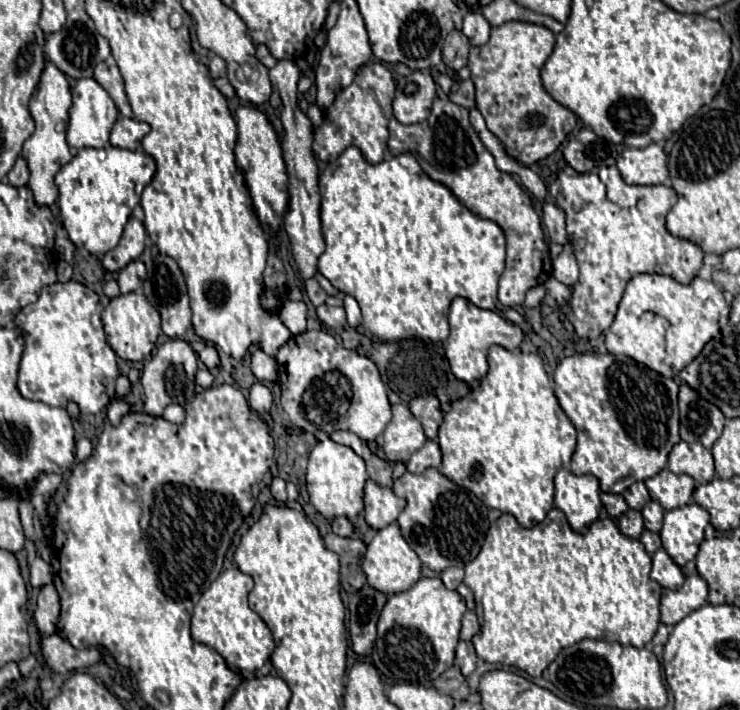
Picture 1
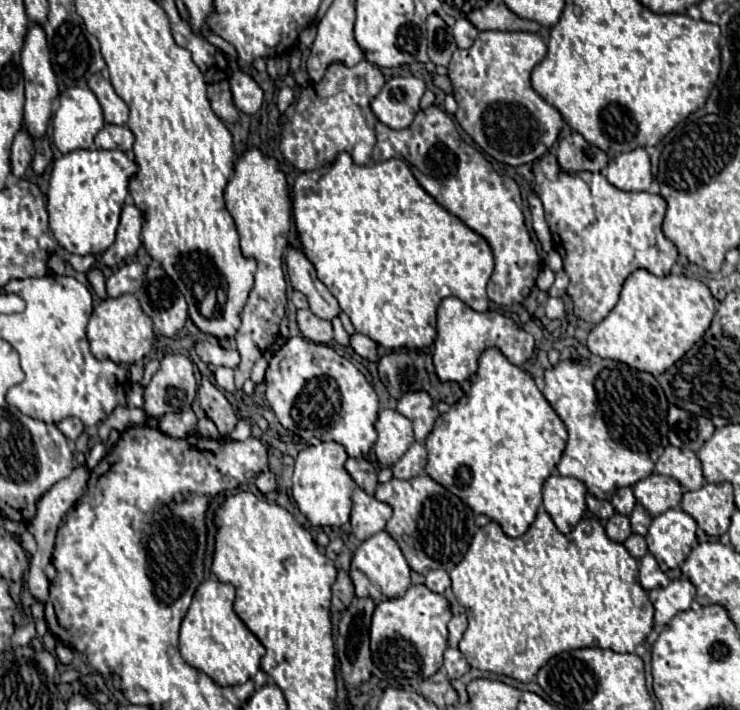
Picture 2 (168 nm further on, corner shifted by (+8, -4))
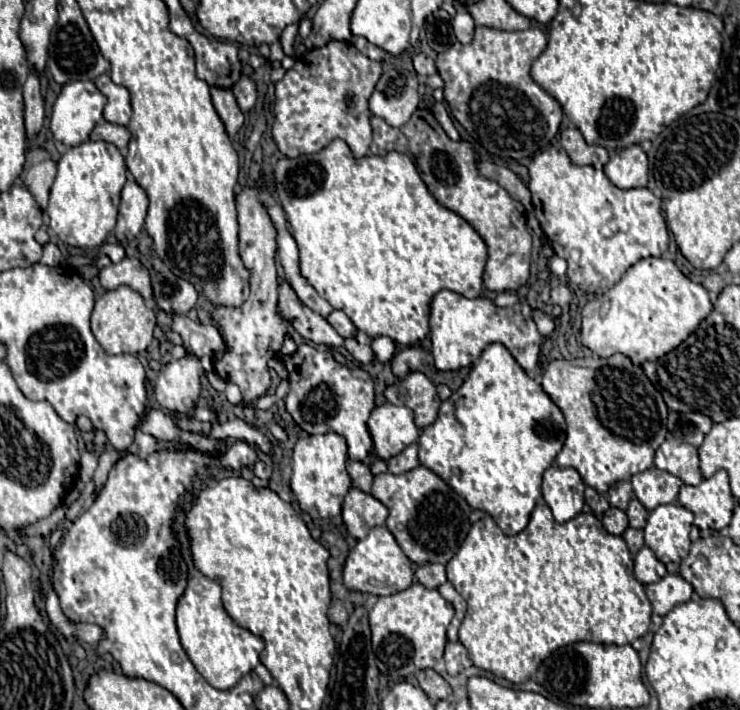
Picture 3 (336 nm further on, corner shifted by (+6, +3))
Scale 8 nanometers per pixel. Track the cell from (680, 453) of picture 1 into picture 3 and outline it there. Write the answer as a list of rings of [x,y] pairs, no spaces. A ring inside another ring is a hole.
[[[666,439],[656,451],[654,465],[662,471],[668,471],[680,477],[688,485],[698,485],[702,481],[702,471],[698,463],[698,449],[686,441]],[[700,475],[700,481],[698,481]]]

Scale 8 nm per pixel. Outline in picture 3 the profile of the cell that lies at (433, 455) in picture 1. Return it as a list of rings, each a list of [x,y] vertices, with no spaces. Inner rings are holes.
[[[412,443],[400,455],[388,461],[388,471],[398,475],[398,473],[408,473],[410,469],[416,469],[418,465],[420,465],[418,463],[418,443]]]

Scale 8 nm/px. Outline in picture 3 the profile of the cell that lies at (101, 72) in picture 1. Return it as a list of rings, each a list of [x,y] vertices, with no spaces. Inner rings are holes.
[[[100,75],[94,79],[96,87],[100,89],[100,93],[108,99],[106,107],[104,107],[104,119],[116,125],[128,125],[132,109],[130,109],[130,95],[128,89],[122,85],[116,85],[110,75]]]

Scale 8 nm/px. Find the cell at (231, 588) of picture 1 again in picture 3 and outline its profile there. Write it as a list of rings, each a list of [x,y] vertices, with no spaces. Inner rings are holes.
[[[200,575],[188,581],[184,595],[176,607],[178,615],[178,635],[182,647],[190,661],[194,663],[196,671],[216,689],[230,689],[234,687],[244,675],[248,675],[258,663],[260,653],[264,649],[264,641],[250,631],[238,627],[234,619],[226,613],[222,603],[222,587]]]

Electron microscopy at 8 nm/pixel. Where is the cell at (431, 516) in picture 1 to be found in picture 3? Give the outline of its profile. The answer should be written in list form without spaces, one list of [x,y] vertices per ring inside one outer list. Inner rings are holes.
[[[422,465],[402,475],[376,475],[372,495],[388,507],[388,529],[394,533],[398,545],[410,557],[410,561],[418,565],[446,565],[458,553],[470,531],[470,505],[448,483],[444,483],[436,473]]]

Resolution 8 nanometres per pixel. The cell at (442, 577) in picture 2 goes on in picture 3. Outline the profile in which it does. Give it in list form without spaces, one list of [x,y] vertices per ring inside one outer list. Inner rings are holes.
[[[440,563],[422,565],[422,567],[418,567],[418,571],[416,571],[416,579],[418,579],[424,587],[440,587],[442,583],[446,583],[444,565],[440,565]]]

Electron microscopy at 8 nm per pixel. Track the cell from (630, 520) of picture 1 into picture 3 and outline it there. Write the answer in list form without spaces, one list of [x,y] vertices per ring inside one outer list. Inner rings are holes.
[[[610,507],[604,513],[602,523],[604,523],[606,531],[612,533],[612,535],[622,535],[628,529],[628,517],[626,517],[626,513],[622,509],[616,509],[616,507]]]

